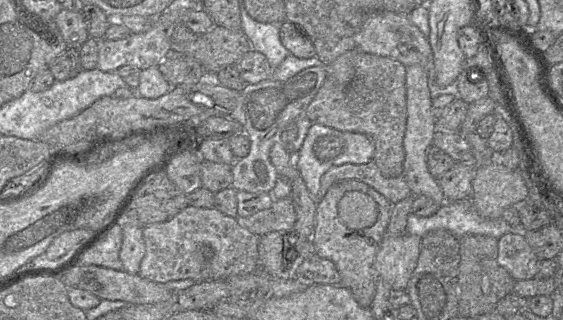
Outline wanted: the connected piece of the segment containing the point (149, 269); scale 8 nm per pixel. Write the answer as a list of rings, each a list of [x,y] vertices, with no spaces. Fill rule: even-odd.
[[[188,205],[166,222],[145,226],[143,240],[146,252],[138,275],[159,284],[184,279],[195,282],[225,280],[248,275],[259,267],[259,237],[246,229],[239,217],[231,218],[215,208]],[[202,246],[213,249],[211,259],[204,257]]]

